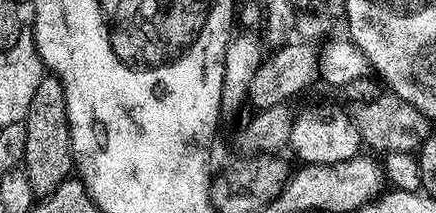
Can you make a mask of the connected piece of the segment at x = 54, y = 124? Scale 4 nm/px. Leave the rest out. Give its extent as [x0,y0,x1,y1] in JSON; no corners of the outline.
[22,75,74,193]

